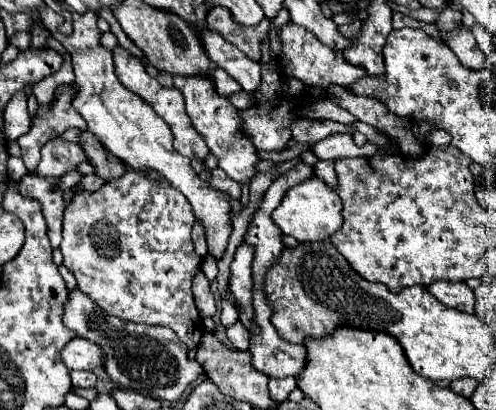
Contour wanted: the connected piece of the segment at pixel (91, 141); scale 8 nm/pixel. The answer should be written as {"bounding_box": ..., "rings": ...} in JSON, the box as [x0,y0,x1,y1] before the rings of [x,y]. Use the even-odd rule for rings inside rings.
{"bounding_box":[80,130,126,180],"rings":[[[88,130],[82,132],[80,144],[82,144],[82,148],[86,150],[88,158],[92,160],[92,164],[96,166],[96,174],[98,174],[100,178],[112,180],[112,178],[120,178],[120,176],[124,174],[126,168],[122,166],[122,162],[120,162],[118,158],[110,156],[110,154],[100,146],[100,142],[98,142],[98,138],[96,138],[94,134],[90,134]]]}

